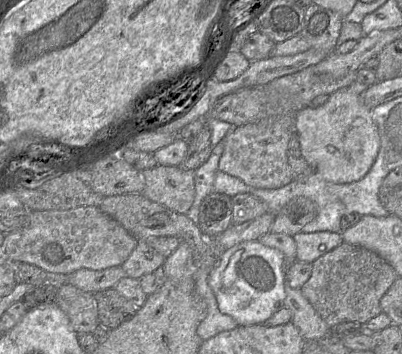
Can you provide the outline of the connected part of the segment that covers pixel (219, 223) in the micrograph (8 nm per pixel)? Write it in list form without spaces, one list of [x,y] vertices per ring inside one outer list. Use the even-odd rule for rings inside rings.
[[[226,194],[207,195],[199,209],[198,226],[207,238],[214,238],[233,224],[233,204]]]

